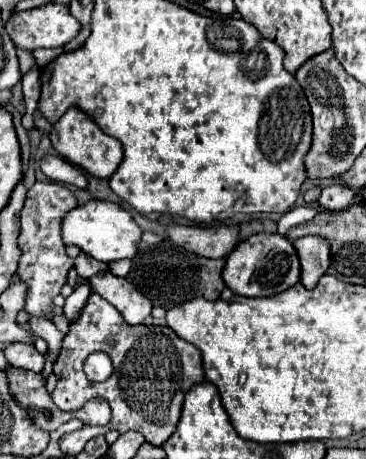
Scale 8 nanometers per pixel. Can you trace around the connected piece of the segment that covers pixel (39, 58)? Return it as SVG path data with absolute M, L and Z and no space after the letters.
M59 47L59 49L35 49L35 51L33 51L33 57L35 57L37 65L47 65L47 63L51 63L55 57L59 57L63 51L65 51L63 47Z

